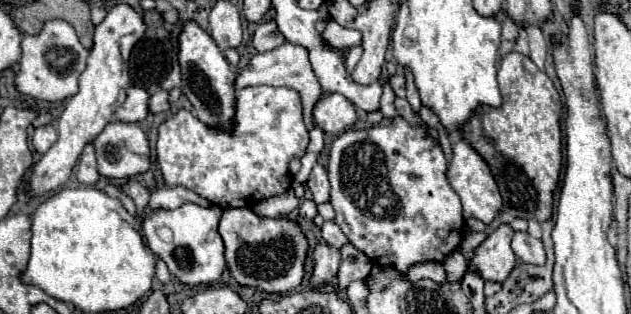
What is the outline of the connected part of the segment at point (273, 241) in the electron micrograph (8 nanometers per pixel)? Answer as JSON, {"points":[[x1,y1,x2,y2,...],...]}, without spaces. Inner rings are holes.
{"points":[[225,208,219,234,225,242,227,266,241,286,253,286,267,294,287,294,303,282,309,244,301,226,287,216,263,218,251,208]]}

